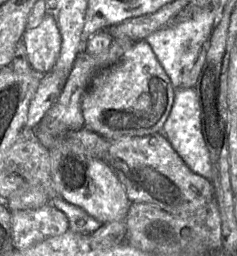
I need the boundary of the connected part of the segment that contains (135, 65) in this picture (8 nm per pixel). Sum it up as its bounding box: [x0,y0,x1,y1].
[81,41,174,140]

